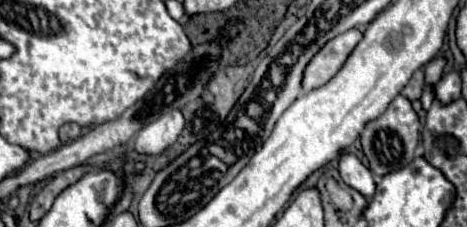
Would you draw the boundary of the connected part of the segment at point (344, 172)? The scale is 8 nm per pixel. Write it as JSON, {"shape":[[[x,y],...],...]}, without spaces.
{"shape":[[[343,154],[339,158],[339,174],[345,184],[359,190],[367,200],[371,200],[371,194],[375,194],[373,176],[369,168],[363,166],[355,154]]]}

